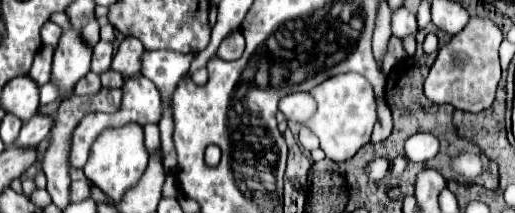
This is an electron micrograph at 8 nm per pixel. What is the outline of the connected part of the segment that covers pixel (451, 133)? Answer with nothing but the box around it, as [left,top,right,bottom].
[387,48,479,178]

